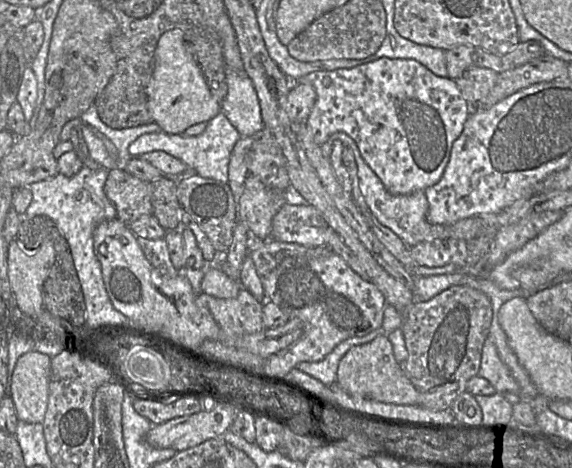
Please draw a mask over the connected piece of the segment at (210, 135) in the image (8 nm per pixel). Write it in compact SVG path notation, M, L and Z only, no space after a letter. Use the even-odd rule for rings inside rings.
M220 112L207 122L205 130L197 136L186 137L165 132L146 133L128 146L128 152L132 157L139 157L152 151L164 151L183 161L189 170L193 170L201 177L227 182L230 155L240 138L241 135L236 128Z

